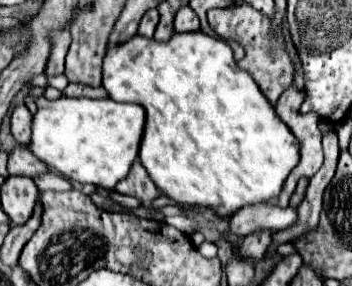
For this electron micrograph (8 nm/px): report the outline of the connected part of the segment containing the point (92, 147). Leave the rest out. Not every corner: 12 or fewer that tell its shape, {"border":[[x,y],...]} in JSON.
{"border":[[40,97],[30,149],[114,189],[138,157],[140,105]]}

